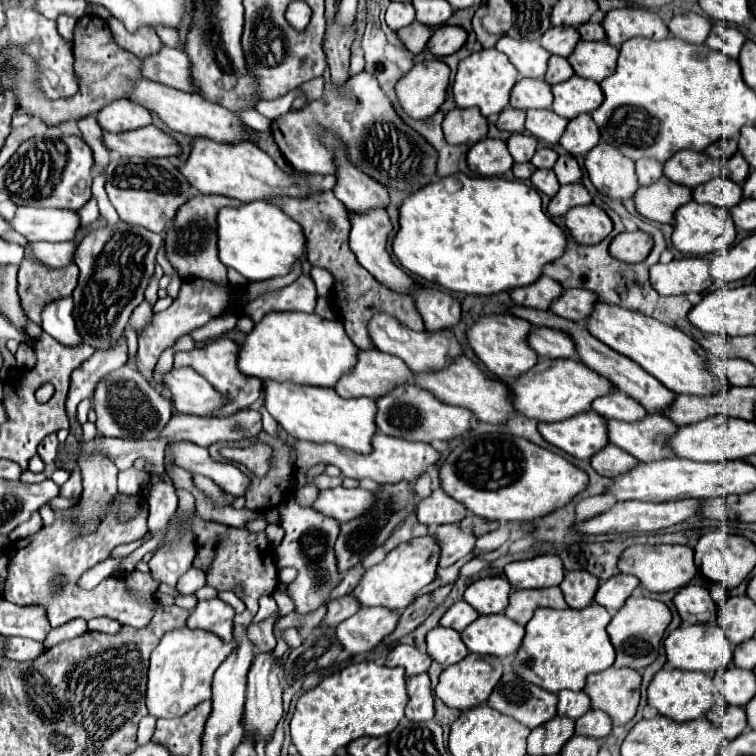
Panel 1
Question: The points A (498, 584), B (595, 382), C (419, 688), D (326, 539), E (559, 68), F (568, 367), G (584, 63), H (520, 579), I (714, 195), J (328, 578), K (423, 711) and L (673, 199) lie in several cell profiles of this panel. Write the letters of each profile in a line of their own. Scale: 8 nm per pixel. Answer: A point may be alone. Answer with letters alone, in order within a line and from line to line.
A
B F
C K
D J
E
G
H
I
L

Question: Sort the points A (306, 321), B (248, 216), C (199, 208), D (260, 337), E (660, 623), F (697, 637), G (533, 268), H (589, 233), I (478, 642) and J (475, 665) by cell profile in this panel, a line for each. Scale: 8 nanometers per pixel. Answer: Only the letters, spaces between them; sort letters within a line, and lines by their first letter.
A D
B
C
E
F
G
H
I
J

